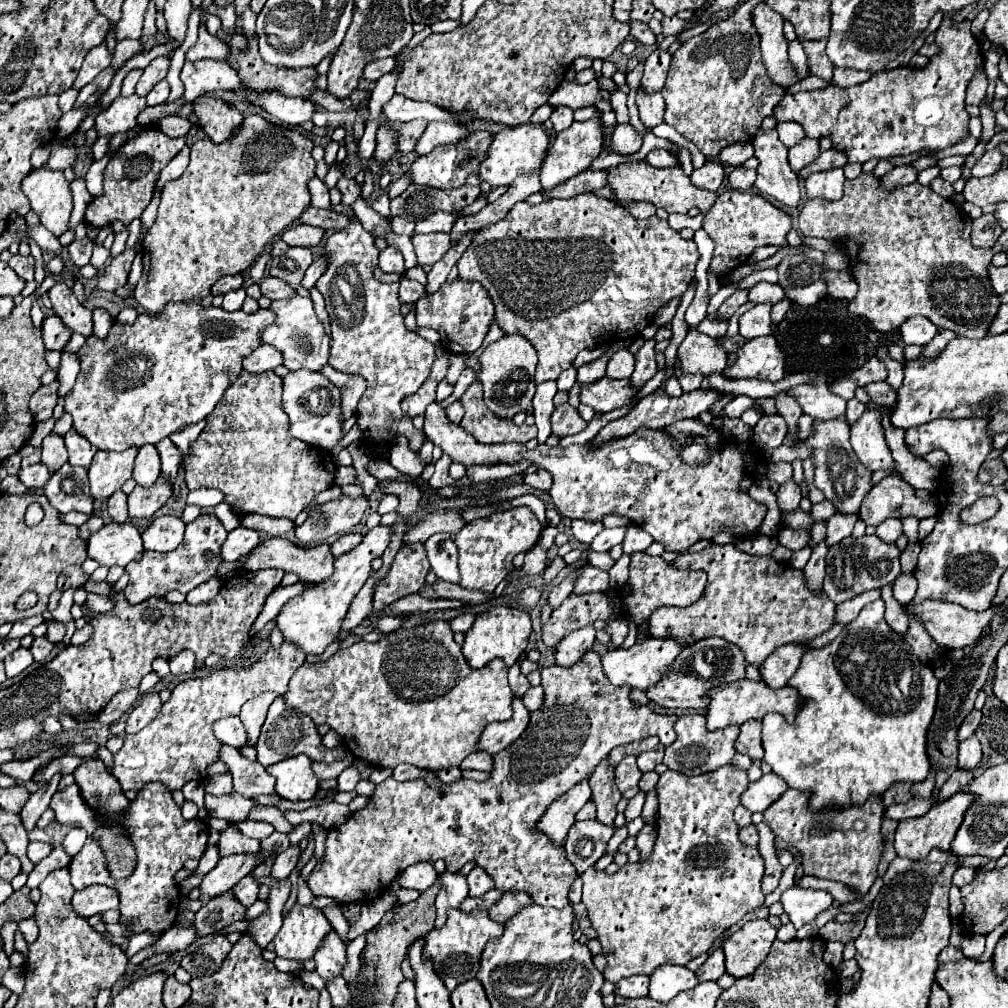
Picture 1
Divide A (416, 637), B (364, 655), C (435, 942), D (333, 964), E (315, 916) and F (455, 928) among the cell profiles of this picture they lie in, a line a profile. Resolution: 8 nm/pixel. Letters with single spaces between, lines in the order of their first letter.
A B
C F
D
E

